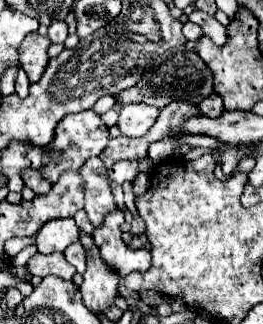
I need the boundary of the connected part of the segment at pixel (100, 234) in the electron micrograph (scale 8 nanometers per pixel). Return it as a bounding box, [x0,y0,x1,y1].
[93,207,151,277]

